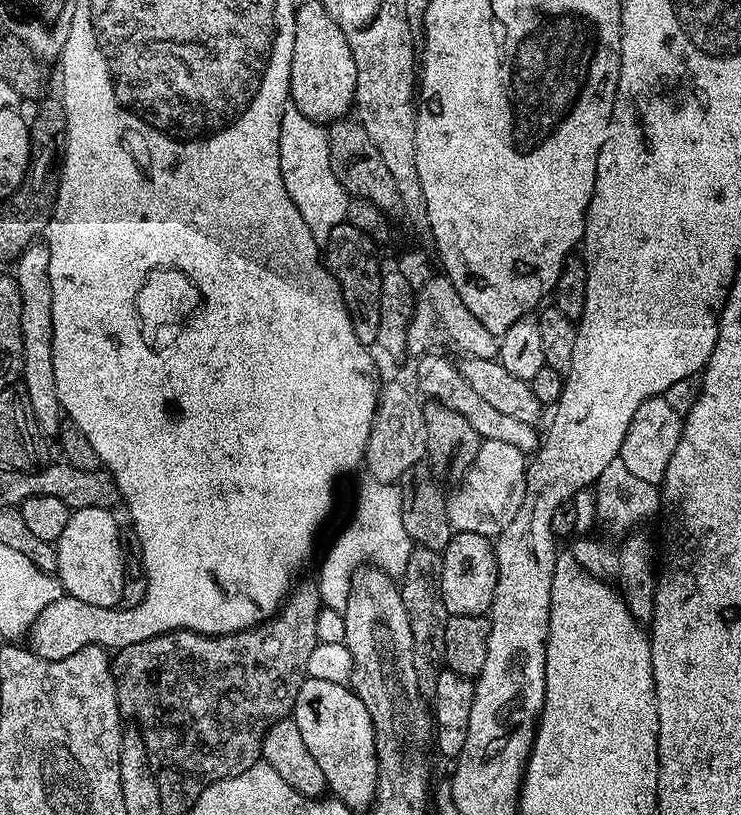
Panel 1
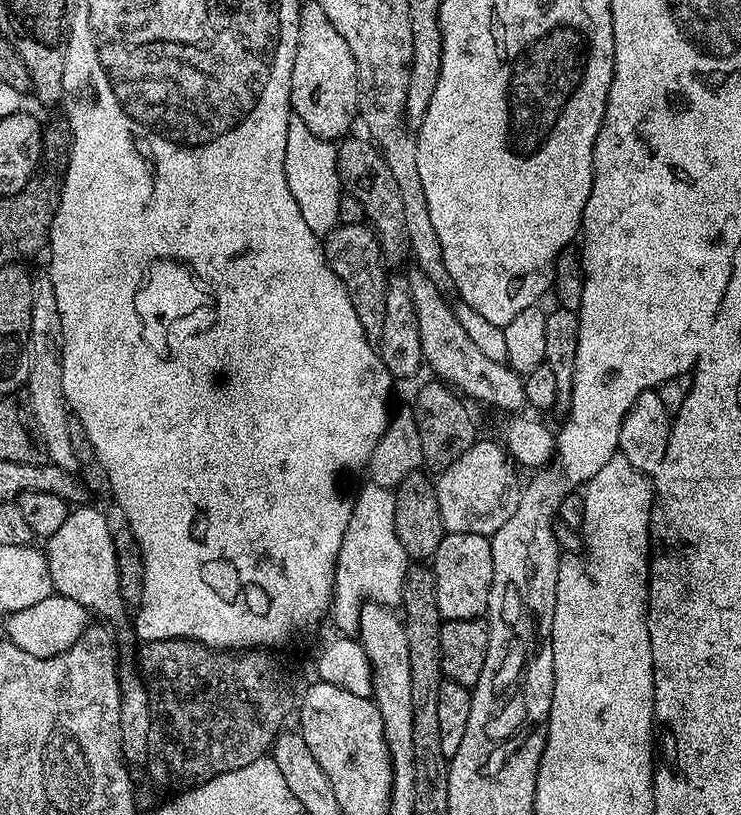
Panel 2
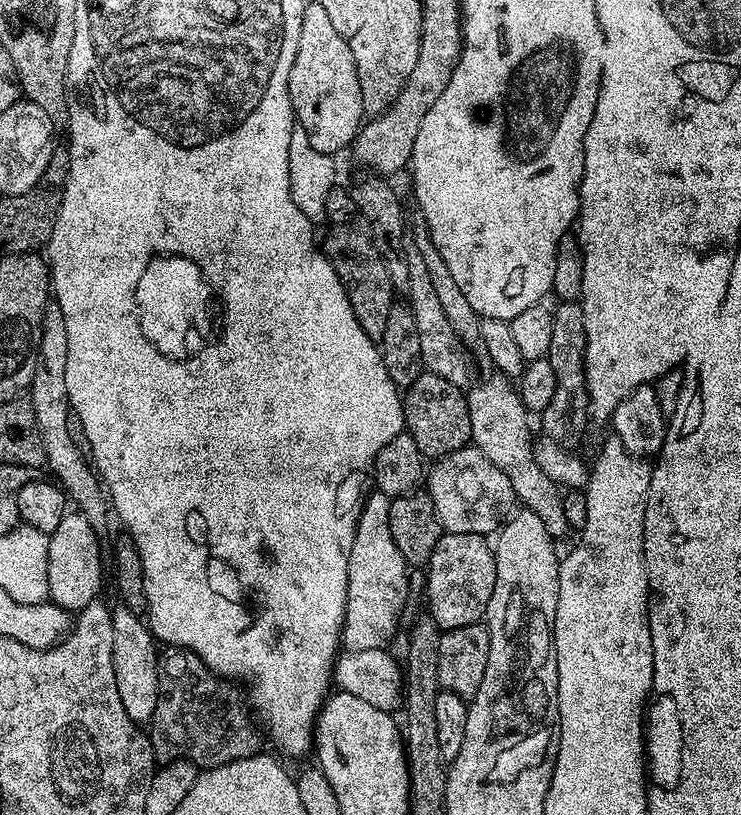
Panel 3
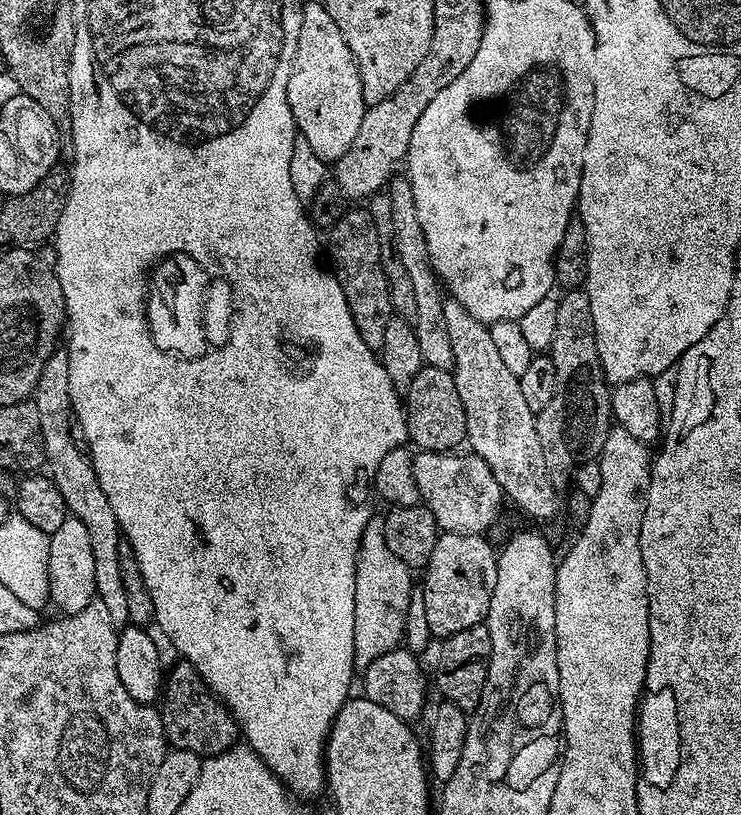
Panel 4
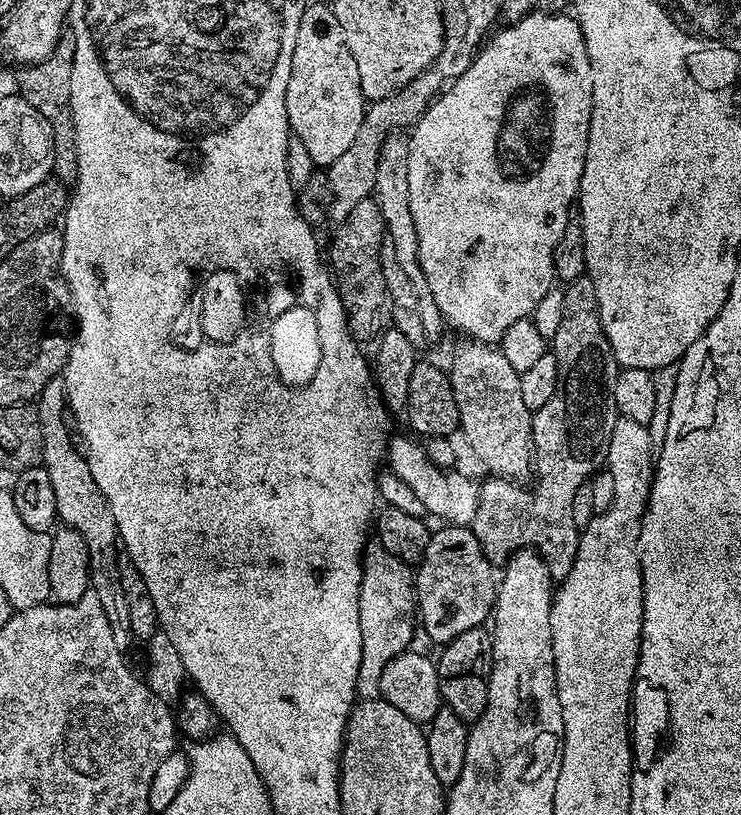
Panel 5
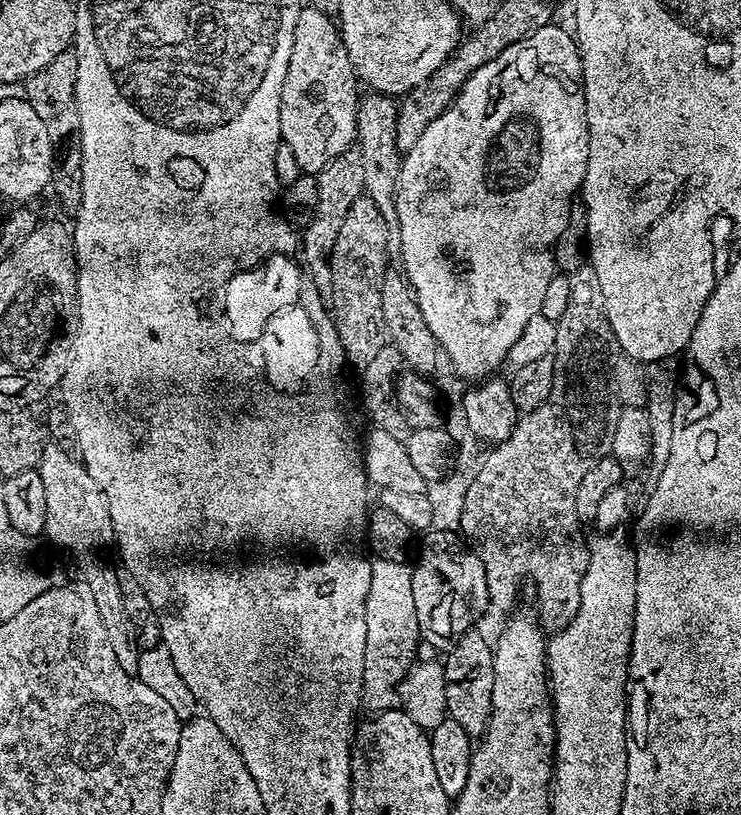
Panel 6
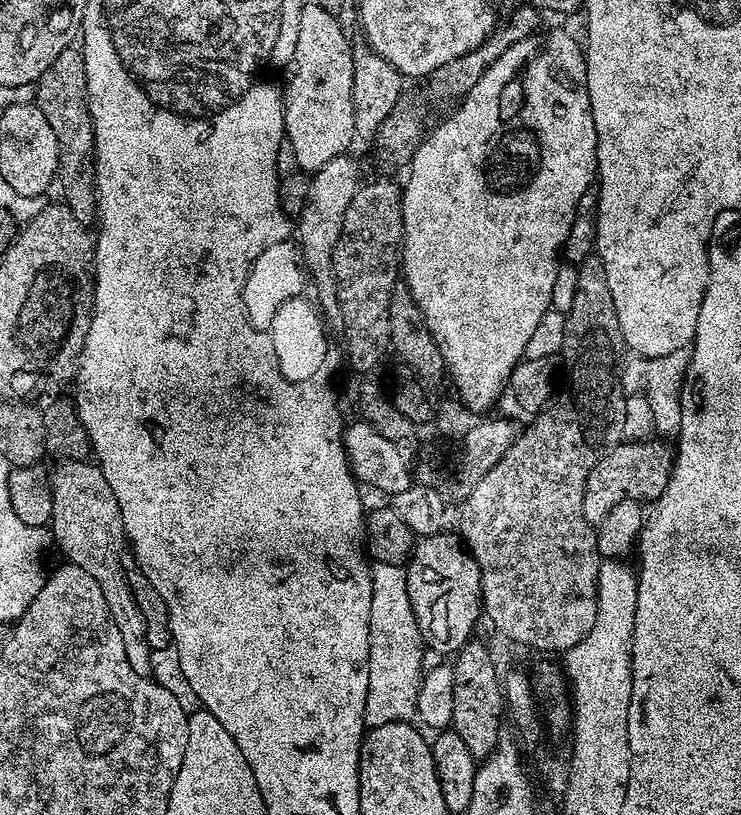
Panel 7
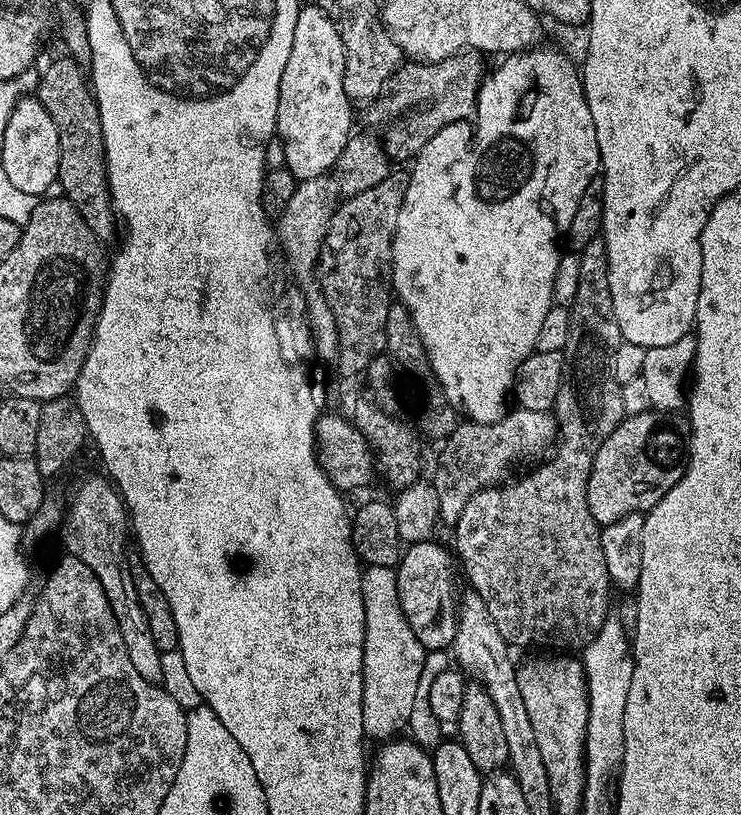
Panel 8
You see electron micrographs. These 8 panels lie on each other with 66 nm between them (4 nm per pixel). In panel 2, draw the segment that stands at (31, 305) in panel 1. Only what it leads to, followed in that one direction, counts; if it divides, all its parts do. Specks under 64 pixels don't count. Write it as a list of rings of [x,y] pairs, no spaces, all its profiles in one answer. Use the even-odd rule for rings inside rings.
[[[44,274],[44,276],[37,275],[32,282],[32,309],[30,310],[30,334],[28,335],[28,347],[26,349],[27,355],[30,357],[28,362],[28,382],[26,385],[26,403],[28,409],[32,412],[32,415],[36,421],[36,430],[40,434],[40,442],[44,445],[44,451],[46,453],[47,459],[59,466],[63,472],[75,473],[78,468],[78,461],[76,455],[74,454],[74,446],[70,446],[70,430],[68,429],[68,422],[70,419],[70,409],[66,398],[64,397],[64,391],[62,390],[62,358],[60,357],[60,342],[62,339],[62,318],[58,318],[58,298],[54,298],[54,286],[52,285],[51,275]]]

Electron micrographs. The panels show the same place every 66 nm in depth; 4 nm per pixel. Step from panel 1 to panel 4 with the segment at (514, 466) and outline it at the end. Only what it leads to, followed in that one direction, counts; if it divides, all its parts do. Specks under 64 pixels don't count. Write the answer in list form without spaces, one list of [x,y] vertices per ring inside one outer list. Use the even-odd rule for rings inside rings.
[[[417,451],[412,458],[414,466],[414,482],[420,491],[423,507],[430,510],[436,519],[436,527],[440,532],[474,532],[487,533],[499,512],[506,504],[504,491],[498,486],[498,478],[475,454],[456,456],[455,451],[426,452]]]

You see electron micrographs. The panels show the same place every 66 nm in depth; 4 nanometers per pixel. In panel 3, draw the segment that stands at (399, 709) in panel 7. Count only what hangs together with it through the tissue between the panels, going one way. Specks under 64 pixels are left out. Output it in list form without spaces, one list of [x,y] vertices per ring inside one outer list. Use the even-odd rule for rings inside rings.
[[[376,490],[365,499],[364,509],[358,518],[354,534],[354,546],[348,559],[348,585],[346,586],[346,610],[344,611],[344,631],[342,644],[347,651],[361,652],[371,648],[384,648],[387,640],[396,632],[400,624],[400,615],[404,612],[404,603],[408,600],[408,572],[410,565],[398,554],[394,538],[390,535],[390,506],[392,500],[386,493]]]

